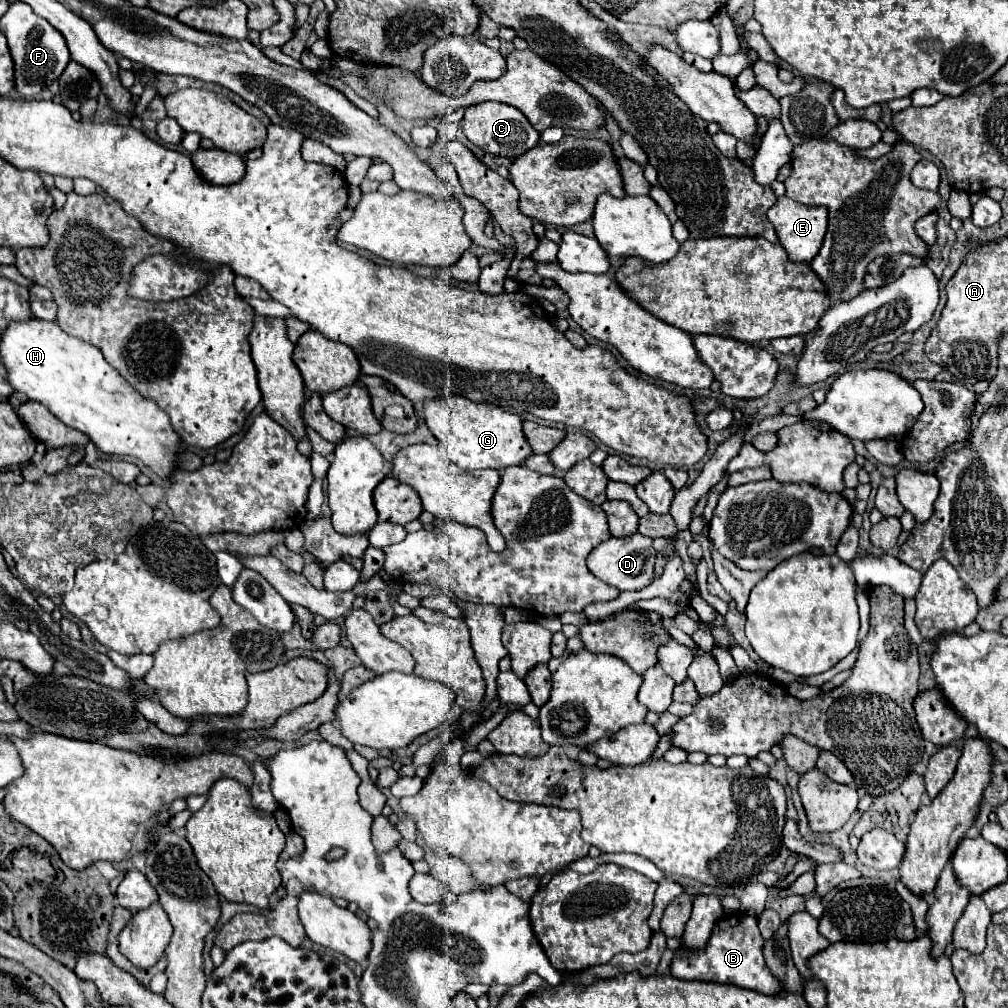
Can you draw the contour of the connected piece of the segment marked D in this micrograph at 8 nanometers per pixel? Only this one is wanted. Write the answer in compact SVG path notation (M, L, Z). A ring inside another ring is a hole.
M641 533L629 535L629 537L611 537L607 541L603 541L601 545L597 545L589 557L587 557L587 565L589 571L599 577L601 581L617 587L619 591L639 591L643 587L647 587L651 583L653 577L653 553L655 549L651 547L651 539L643 537Z

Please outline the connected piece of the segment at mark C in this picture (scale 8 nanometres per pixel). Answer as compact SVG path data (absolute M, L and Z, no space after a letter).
M497 101L471 105L469 109L465 109L465 117L463 117L461 125L463 125L465 137L471 143L475 143L479 149L493 153L493 155L509 157L509 159L515 159L515 157L527 153L529 149L533 149L539 143L539 131L535 131L533 125L529 125L529 121L523 117L523 113L519 113L519 109L513 109L513 107L497 103Z

